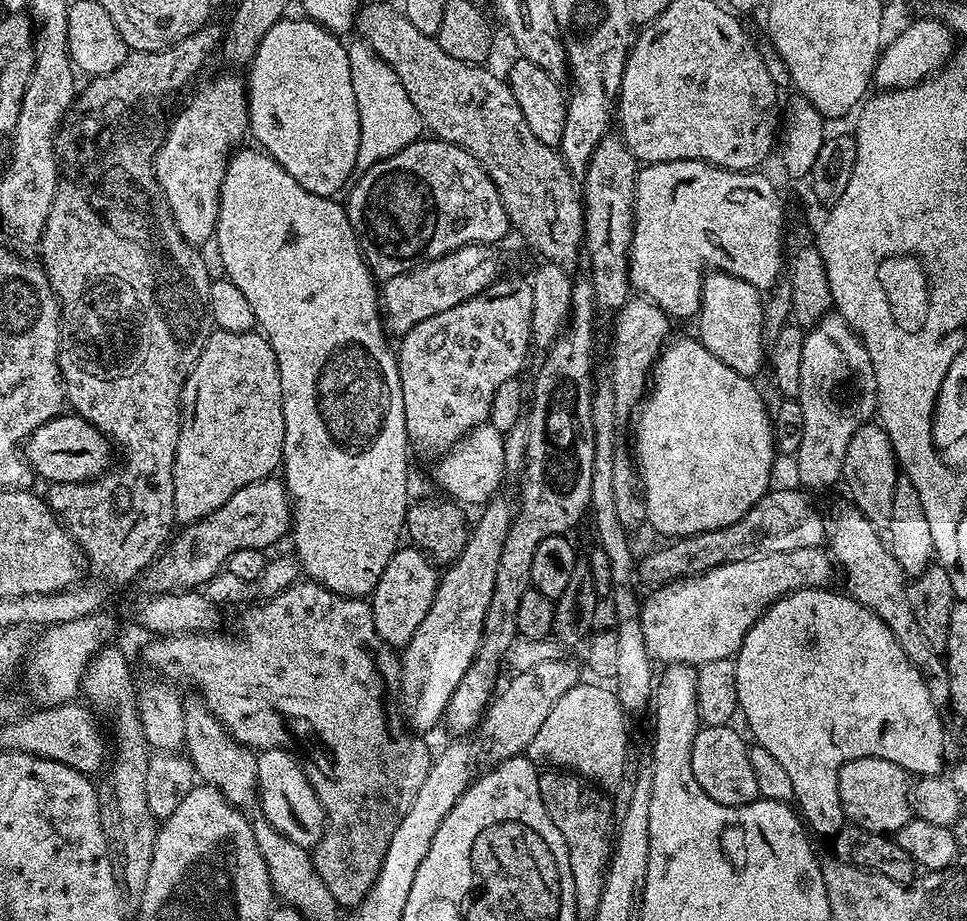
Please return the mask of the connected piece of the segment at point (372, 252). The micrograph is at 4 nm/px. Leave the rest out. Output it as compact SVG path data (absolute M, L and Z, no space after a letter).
M439 138L415 140L410 146L398 150L398 154L370 166L361 176L364 177L351 185L346 211L360 241L360 249L364 251L364 261L371 268L372 275L381 281L417 268L427 260L442 258L442 254L467 244L495 245L496 240L502 239L510 229L500 191L480 160L467 148L453 147L450 150L450 145Z

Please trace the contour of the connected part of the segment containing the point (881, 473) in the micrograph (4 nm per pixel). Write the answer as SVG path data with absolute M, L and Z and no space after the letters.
M876 422L866 423L854 430L854 436L846 446L842 484L843 487L848 487L848 492L852 495L851 503L871 524L887 526L890 522L890 509L894 506L897 479L896 455L886 430Z

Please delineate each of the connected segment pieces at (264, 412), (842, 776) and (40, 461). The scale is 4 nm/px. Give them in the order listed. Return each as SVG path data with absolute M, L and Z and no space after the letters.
M213 330L206 346L202 346L202 354L198 354L198 362L190 370L190 374L184 383L184 392L180 395L180 433L178 434L178 450L174 458L174 514L176 515L176 524L187 526L194 523L195 520L206 518L214 514L242 486L250 486L250 482L267 480L273 475L272 472L281 467L284 458L284 443L286 442L286 418L282 410L282 382L280 381L280 371L278 370L278 358L270 346L270 342L259 331L250 332L225 332Z
M854 758L847 760L838 770L838 794L840 805L844 808L844 815L852 820L868 834L895 834L906 822L913 819L912 794L910 791L910 773L902 766L890 762L886 758Z
M61 414L38 426L27 438L22 451L29 468L48 484L70 482L79 484L96 479L108 471L113 463L113 445L103 432L98 431L86 418L75 414Z

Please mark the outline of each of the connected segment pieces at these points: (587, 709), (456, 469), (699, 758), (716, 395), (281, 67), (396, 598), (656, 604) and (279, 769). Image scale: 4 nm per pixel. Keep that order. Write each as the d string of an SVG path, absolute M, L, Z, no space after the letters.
M581 682L566 694L562 694L558 702L546 714L546 722L542 722L542 730L534 734L534 742L530 742L526 753L529 760L537 766L547 766L552 770L567 770L583 776L585 780L597 785L616 784L624 776L624 767L628 764L628 728L624 725L626 711L619 704L619 698L611 687L603 688L603 683Z
M485 422L472 429L463 440L457 440L439 457L441 460L436 464L436 480L445 488L443 491L451 499L464 506L483 506L499 493L496 491L499 490L500 483L506 480L503 460L504 435L505 433L500 432L493 424Z
M728 724L710 725L701 727L700 732L694 738L694 750L690 754L690 766L694 770L694 778L714 802L722 802L726 806L737 808L739 804L751 804L760 796L758 782L754 779L754 769L750 766L749 741L739 736Z
M684 336L675 340L661 352L650 377L650 391L636 420L634 451L647 523L664 538L693 536L738 522L742 514L749 512L770 491L772 463L778 459L770 412L764 409L760 392L752 385L755 383L730 370L726 362L718 362L699 339Z
M307 18L288 19L270 26L247 69L250 136L307 192L332 198L357 171L360 119L350 58L337 33Z
M397 547L390 562L386 562L386 570L382 570L382 578L376 584L376 589L370 593L374 626L381 638L397 650L403 649L410 638L414 638L414 630L422 626L422 618L426 618L430 602L434 602L438 583L437 565L419 547L404 547Z
M823 547L774 550L653 587L640 606L646 650L664 666L699 666L718 662L718 658L733 659L754 622L774 601L803 588L829 587L832 564L833 557Z
M265 748L257 755L258 786L260 808L264 817L276 830L290 842L309 850L315 849L316 843L326 831L324 807L308 781L308 775L300 768L300 760L291 751L282 748Z

